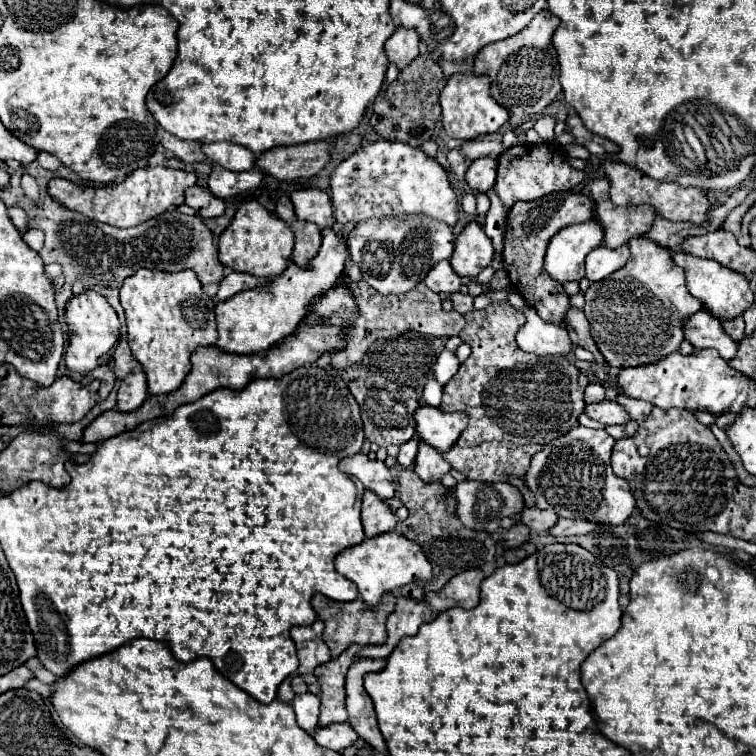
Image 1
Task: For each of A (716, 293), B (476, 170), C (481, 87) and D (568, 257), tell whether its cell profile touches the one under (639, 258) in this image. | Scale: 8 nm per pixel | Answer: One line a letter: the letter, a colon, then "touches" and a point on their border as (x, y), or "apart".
A: touches (685, 281)
B: apart
C: apart
D: touches (587, 255)

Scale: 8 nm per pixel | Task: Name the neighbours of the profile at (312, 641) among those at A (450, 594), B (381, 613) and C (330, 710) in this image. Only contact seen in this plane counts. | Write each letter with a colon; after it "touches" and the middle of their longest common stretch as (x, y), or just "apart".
A: apart
B: touches (322, 634)
C: touches (315, 675)

